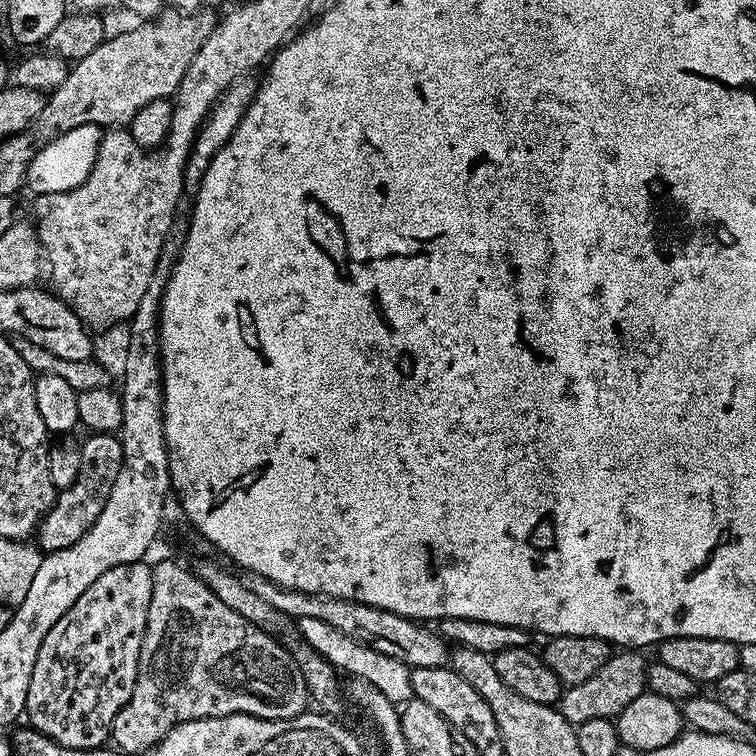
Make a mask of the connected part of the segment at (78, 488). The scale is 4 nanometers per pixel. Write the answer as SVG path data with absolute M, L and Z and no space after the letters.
M93 432L82 443L82 470L78 470L78 478L74 478L74 486L57 491L56 501L52 509L40 520L40 527L34 536L39 547L45 553L66 550L94 526L98 514L106 506L106 498L110 498L110 490L114 486L114 478L118 478L118 470L122 466L122 446L119 435L110 432Z

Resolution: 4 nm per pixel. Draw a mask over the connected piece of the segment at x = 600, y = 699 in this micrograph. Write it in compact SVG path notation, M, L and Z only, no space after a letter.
M620 650L611 656L594 674L594 678L586 678L586 682L574 684L563 689L558 701L560 713L568 719L572 725L590 722L590 718L606 718L612 720L620 716L634 698L638 698L646 690L648 674L646 671L645 653L640 650Z

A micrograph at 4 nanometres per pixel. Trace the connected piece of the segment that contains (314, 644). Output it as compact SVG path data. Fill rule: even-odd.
M302 618L298 621L298 627L300 629L300 637L311 648L318 650L318 654L322 654L322 658L326 658L326 662L330 662L337 673L344 674L344 672L349 672L350 675L356 676L352 678L355 678L357 681L374 686L374 690L378 690L378 694L386 694L386 698L391 704L402 706L408 700L413 699L412 687L410 686L412 669L407 664L398 662L398 658L390 658L390 654L381 654L378 650L374 650L371 646L364 643L364 641L348 635L343 627L337 626L333 622L321 622L319 618Z

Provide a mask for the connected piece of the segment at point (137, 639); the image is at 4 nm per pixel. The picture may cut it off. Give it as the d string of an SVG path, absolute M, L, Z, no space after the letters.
M144 562L114 566L82 590L82 598L78 598L78 602L74 602L74 606L50 626L50 634L46 634L42 646L38 646L38 659L34 661L34 674L30 674L30 690L24 707L31 727L67 748L87 750L109 743L118 710L122 710L122 706L130 702L130 694L134 694L151 597L152 570Z

